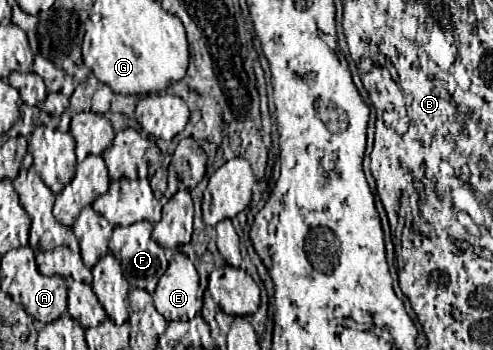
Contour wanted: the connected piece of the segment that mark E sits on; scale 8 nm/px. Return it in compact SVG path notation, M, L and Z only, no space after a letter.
M178 252L154 290L156 310L168 322L194 318L203 307L204 290L199 288L199 275L194 264L186 254Z

